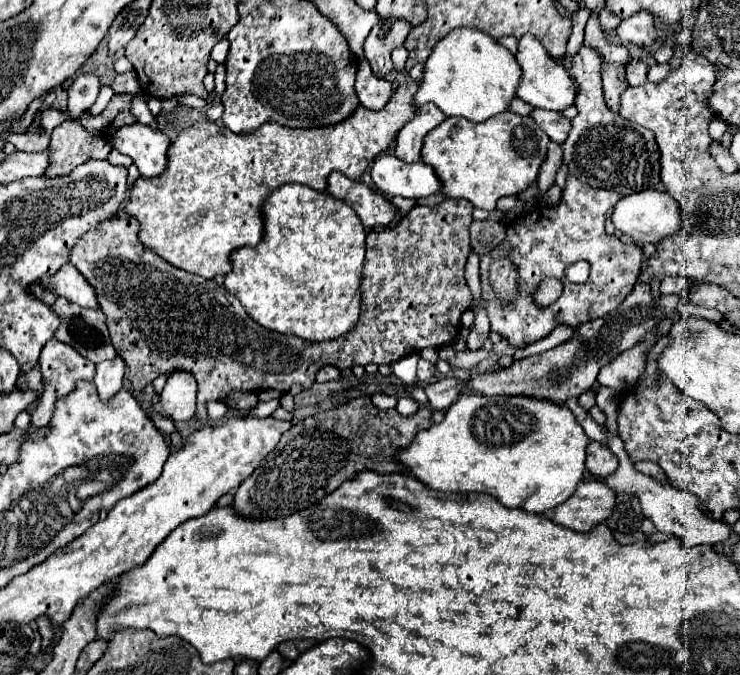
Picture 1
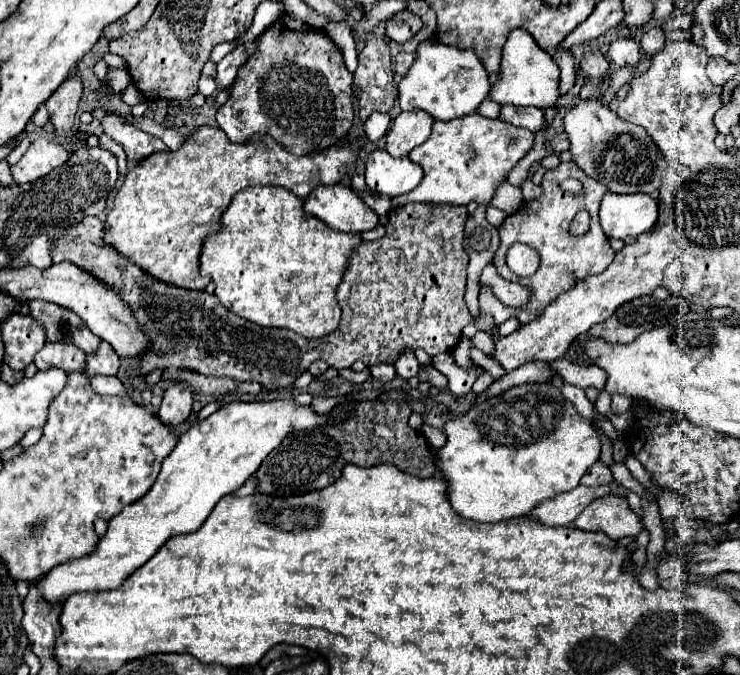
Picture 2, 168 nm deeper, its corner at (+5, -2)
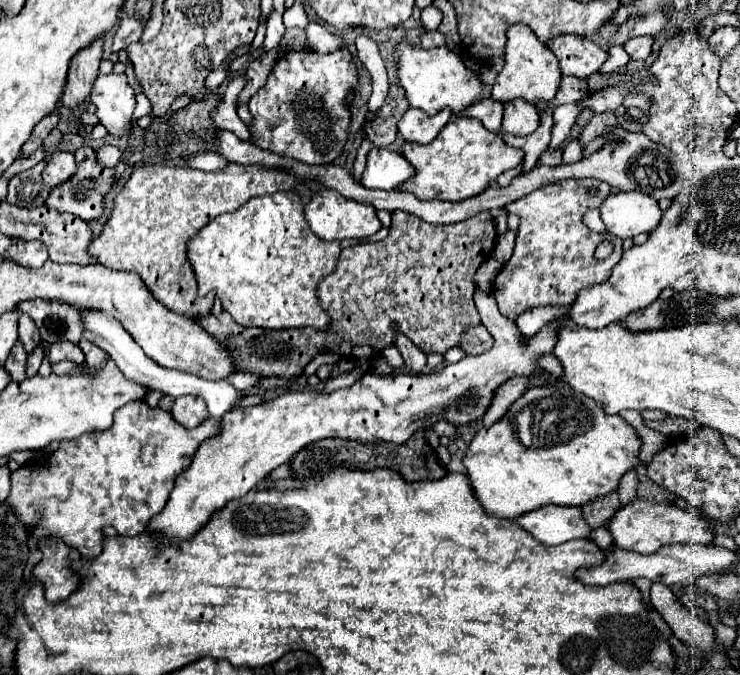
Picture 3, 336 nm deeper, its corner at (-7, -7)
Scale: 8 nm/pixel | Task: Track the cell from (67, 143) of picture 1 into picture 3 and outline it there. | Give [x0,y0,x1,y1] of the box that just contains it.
[62,38,102,110]

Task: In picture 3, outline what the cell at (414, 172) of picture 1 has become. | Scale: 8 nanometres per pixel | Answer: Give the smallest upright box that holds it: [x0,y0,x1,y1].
[360,148,412,190]

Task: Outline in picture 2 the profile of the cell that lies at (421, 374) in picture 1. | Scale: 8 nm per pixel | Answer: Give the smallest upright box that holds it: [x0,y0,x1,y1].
[394,351,420,379]

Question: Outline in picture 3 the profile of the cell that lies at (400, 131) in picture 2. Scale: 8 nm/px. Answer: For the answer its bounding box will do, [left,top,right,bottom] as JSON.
[398,108,452,144]

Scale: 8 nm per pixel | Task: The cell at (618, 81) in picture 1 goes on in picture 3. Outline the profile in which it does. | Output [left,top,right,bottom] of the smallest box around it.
[546,34,608,80]

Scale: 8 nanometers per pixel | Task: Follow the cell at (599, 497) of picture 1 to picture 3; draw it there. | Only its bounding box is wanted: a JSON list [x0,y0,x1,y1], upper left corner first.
[608,498,714,554]

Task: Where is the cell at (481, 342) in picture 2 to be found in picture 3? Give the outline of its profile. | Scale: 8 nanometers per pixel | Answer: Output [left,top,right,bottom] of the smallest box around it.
[458,324,494,354]

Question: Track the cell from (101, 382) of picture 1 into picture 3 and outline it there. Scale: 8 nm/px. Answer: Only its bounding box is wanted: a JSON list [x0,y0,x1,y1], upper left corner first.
[78,338,108,366]

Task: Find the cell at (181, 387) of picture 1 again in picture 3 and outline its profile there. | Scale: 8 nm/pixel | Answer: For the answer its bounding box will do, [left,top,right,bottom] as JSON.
[172,396,208,428]

